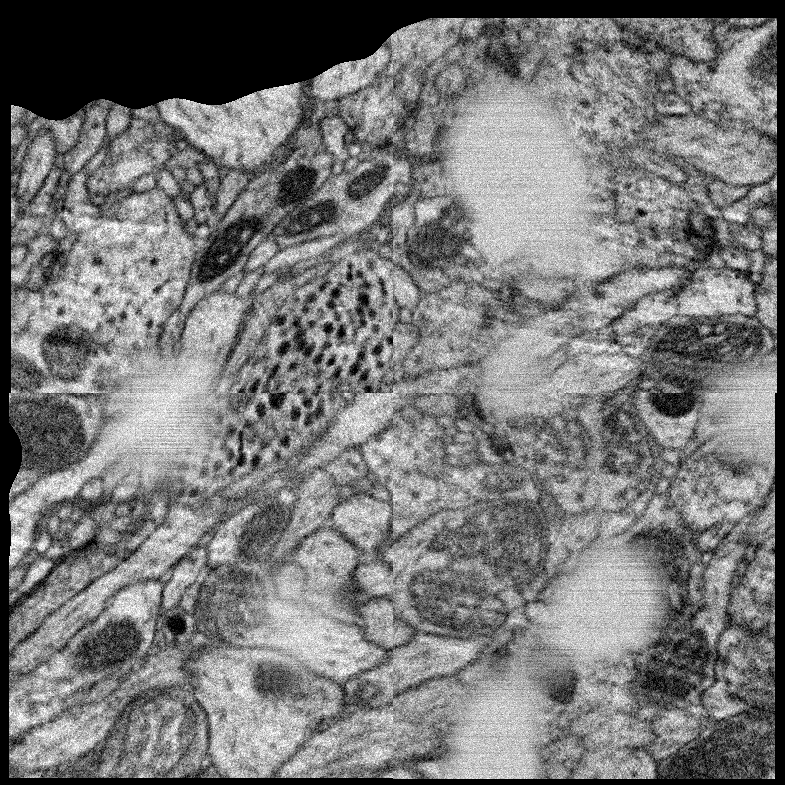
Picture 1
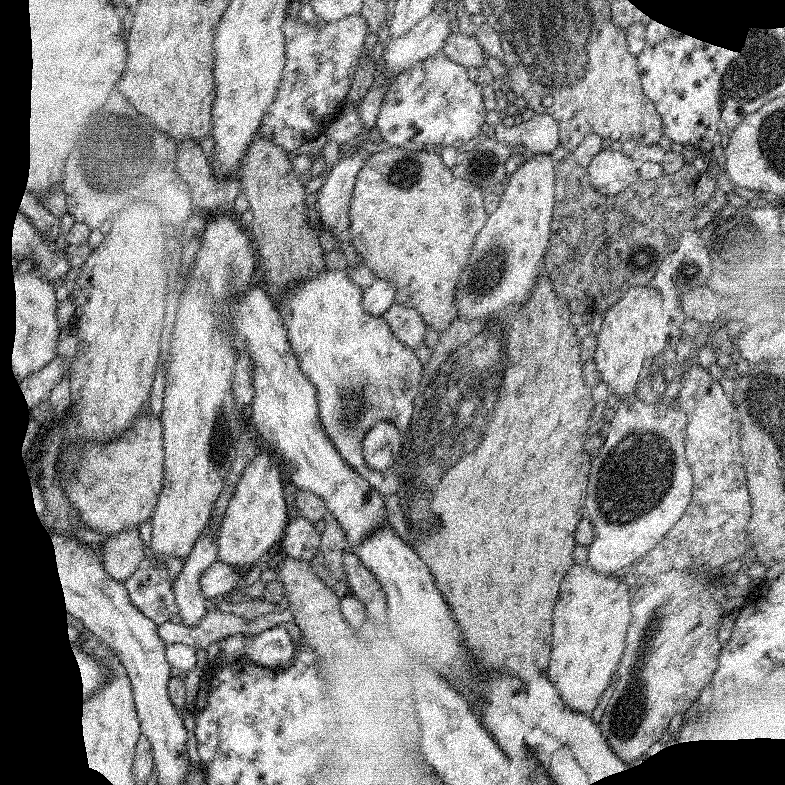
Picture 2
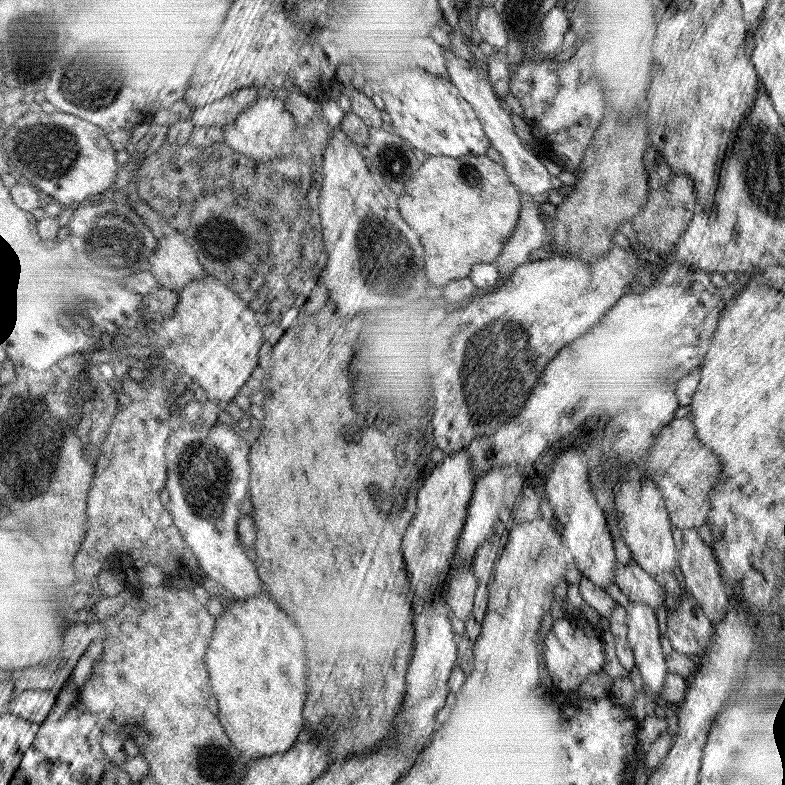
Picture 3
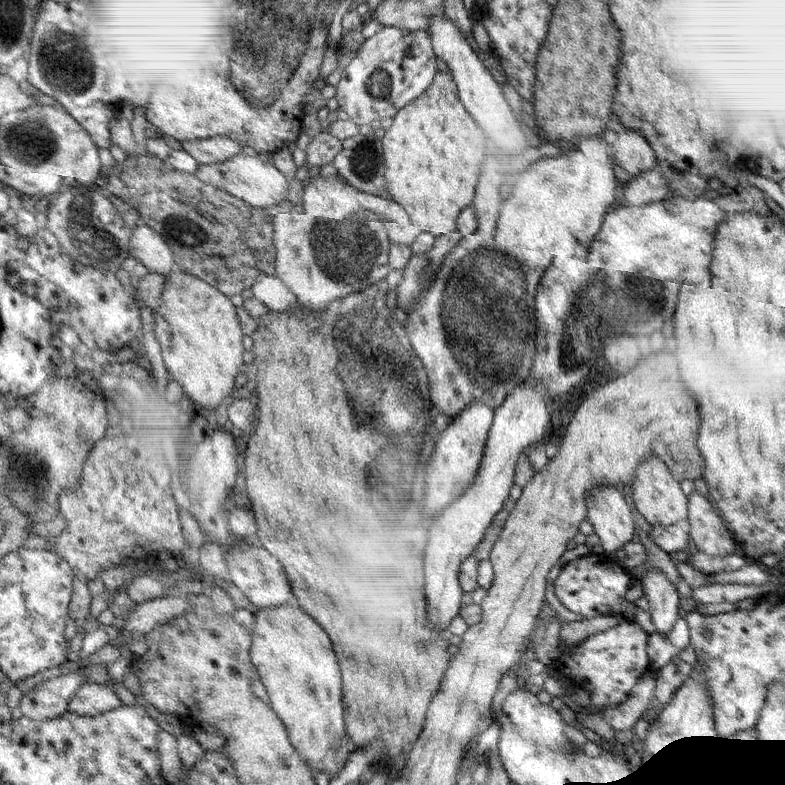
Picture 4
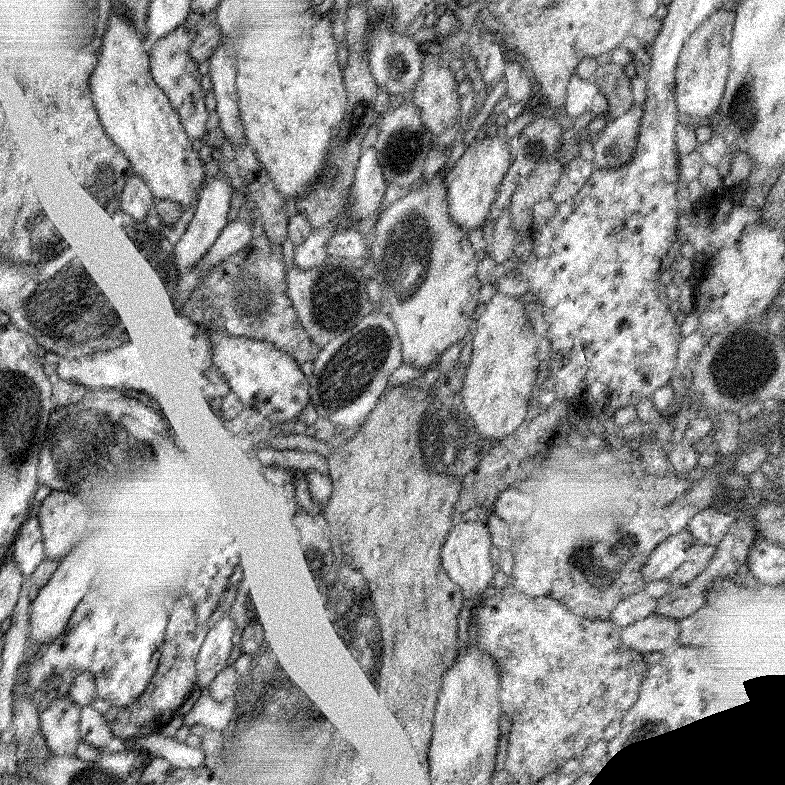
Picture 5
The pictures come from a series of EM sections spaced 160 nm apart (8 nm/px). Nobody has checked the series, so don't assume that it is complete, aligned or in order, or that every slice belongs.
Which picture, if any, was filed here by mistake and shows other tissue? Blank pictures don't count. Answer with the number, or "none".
1

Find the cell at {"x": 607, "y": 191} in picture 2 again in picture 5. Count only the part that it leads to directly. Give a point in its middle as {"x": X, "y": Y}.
{"x": 472, "y": 183}

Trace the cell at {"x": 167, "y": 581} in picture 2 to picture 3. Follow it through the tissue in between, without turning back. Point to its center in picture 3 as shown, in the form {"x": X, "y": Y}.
{"x": 691, "y": 627}

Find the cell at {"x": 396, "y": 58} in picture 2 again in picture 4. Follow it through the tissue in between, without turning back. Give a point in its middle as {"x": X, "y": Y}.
{"x": 482, "y": 98}

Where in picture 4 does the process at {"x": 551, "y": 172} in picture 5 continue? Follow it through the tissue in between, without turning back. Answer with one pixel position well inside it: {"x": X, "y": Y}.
{"x": 149, "y": 249}

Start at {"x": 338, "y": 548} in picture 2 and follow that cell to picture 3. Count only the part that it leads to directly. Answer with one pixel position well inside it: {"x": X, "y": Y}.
{"x": 483, "y": 565}

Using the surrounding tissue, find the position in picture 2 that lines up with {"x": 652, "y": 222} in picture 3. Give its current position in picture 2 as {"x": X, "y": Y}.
{"x": 225, "y": 201}

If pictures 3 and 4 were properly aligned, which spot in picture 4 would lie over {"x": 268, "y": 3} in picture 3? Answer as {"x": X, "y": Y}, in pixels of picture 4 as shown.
{"x": 223, "y": 65}

